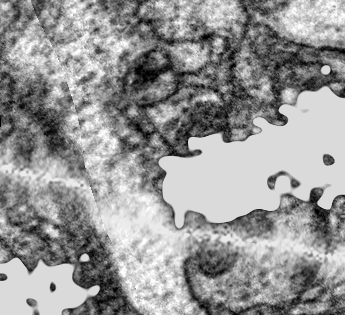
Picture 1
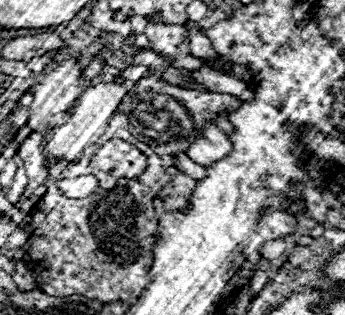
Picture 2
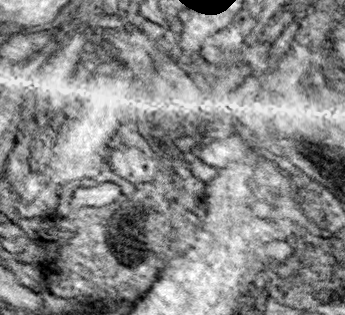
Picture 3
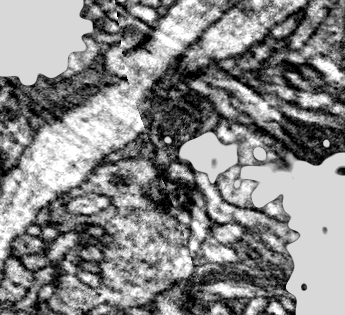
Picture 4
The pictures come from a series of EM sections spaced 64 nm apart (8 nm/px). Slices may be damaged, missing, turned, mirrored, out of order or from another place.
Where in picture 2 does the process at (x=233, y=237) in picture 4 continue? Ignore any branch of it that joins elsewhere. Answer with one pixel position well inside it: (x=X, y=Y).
(x=272, y=250)

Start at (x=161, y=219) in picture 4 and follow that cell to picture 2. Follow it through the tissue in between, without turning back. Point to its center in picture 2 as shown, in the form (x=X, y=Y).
(x=101, y=248)

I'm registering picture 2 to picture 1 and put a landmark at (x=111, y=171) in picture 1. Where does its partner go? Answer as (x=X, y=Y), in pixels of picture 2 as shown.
(x=246, y=157)

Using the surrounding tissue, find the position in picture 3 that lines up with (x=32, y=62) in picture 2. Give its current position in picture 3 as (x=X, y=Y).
(x=28, y=66)

